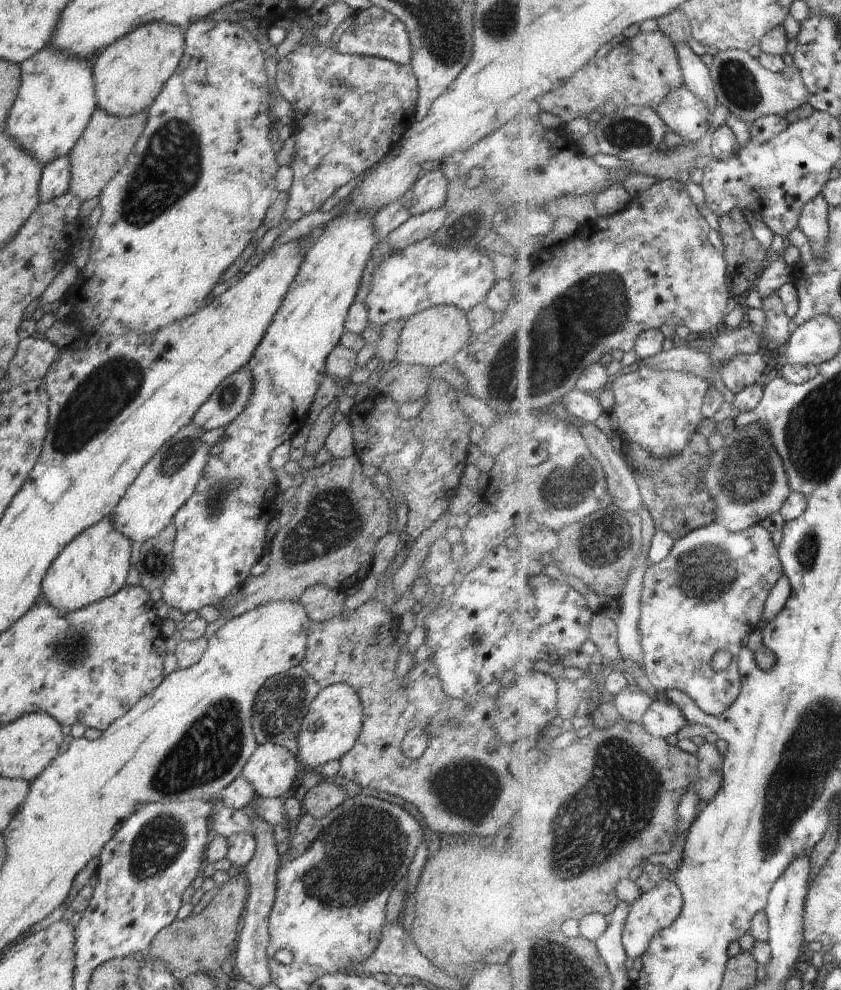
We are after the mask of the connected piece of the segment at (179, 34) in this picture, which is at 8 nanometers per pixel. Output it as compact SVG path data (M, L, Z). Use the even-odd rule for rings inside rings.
M167 22L140 25L108 45L92 69L98 109L115 117L129 117L148 110L166 81L178 68L185 49L185 29Z

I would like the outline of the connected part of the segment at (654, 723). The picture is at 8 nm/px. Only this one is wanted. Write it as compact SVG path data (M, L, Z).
M655 699L644 715L643 723L655 737L670 738L690 722L676 703Z

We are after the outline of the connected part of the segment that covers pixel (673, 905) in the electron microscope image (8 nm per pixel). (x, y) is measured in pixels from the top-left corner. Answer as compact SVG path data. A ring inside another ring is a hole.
M663 879L662 881L654 881L654 886L634 902L626 928L623 934L623 940L627 953L636 960L642 958L650 948L652 939L658 932L670 928L682 916L685 907L685 898L682 889L677 885L676 881Z

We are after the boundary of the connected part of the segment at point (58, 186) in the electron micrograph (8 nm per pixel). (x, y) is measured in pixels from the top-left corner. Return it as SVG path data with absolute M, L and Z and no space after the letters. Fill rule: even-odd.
M69 156L57 158L43 169L38 189L39 202L47 203L67 192L71 181Z

